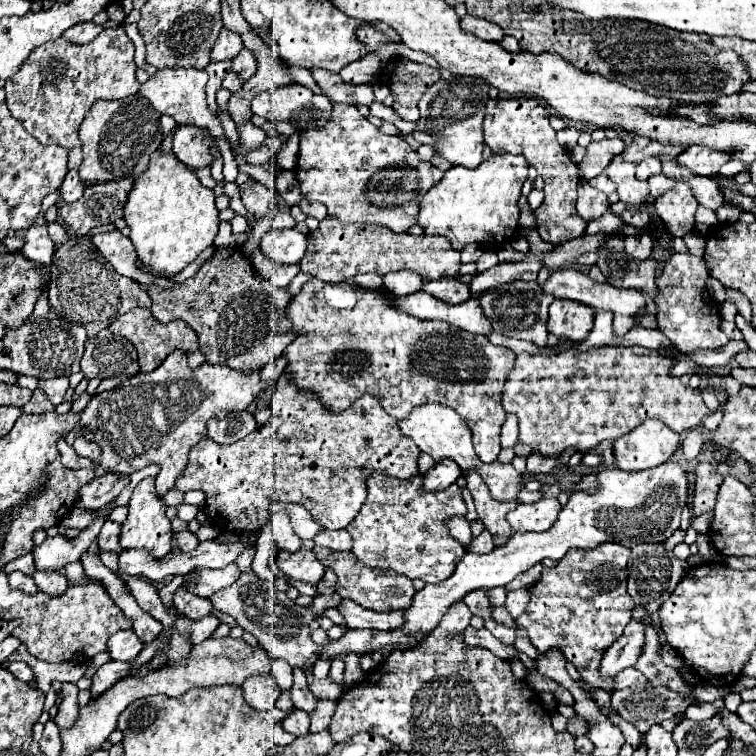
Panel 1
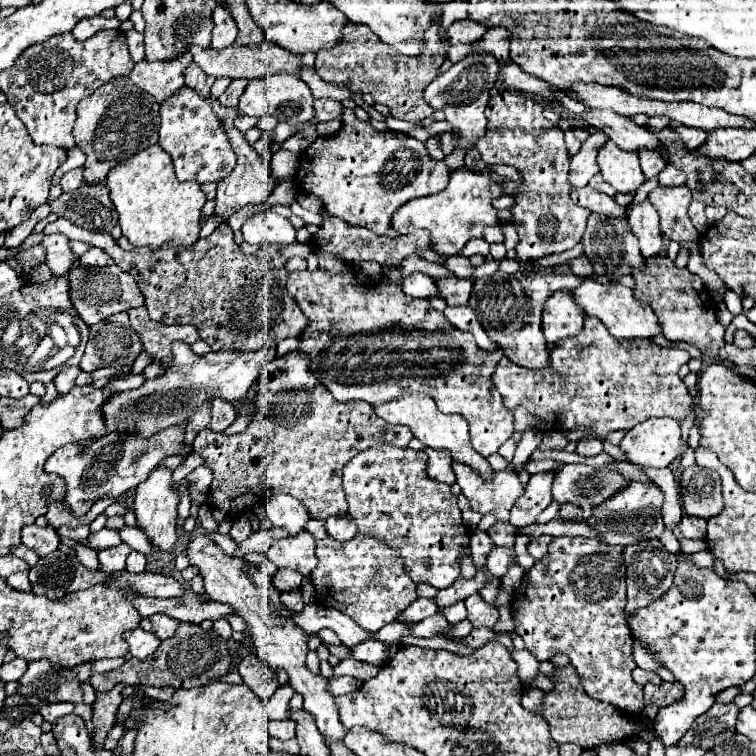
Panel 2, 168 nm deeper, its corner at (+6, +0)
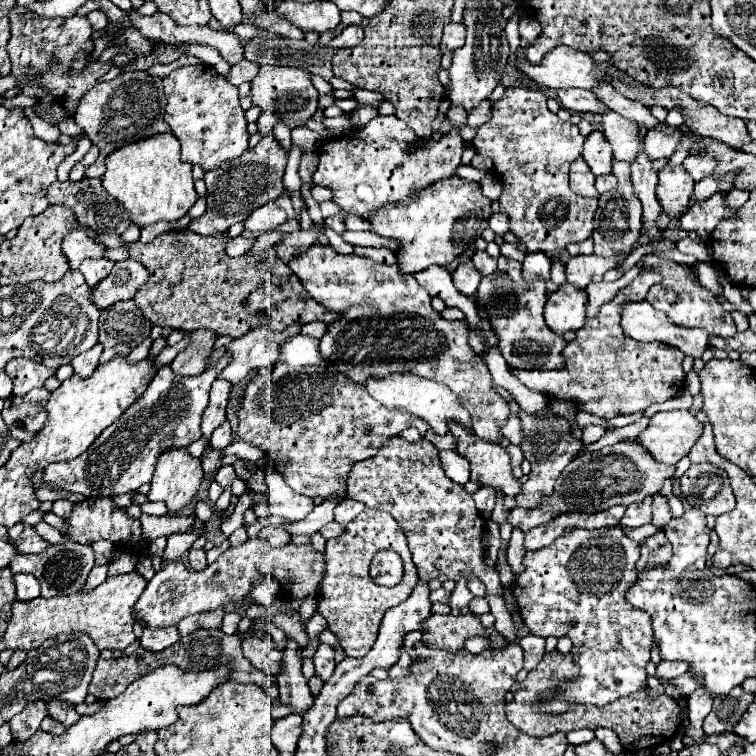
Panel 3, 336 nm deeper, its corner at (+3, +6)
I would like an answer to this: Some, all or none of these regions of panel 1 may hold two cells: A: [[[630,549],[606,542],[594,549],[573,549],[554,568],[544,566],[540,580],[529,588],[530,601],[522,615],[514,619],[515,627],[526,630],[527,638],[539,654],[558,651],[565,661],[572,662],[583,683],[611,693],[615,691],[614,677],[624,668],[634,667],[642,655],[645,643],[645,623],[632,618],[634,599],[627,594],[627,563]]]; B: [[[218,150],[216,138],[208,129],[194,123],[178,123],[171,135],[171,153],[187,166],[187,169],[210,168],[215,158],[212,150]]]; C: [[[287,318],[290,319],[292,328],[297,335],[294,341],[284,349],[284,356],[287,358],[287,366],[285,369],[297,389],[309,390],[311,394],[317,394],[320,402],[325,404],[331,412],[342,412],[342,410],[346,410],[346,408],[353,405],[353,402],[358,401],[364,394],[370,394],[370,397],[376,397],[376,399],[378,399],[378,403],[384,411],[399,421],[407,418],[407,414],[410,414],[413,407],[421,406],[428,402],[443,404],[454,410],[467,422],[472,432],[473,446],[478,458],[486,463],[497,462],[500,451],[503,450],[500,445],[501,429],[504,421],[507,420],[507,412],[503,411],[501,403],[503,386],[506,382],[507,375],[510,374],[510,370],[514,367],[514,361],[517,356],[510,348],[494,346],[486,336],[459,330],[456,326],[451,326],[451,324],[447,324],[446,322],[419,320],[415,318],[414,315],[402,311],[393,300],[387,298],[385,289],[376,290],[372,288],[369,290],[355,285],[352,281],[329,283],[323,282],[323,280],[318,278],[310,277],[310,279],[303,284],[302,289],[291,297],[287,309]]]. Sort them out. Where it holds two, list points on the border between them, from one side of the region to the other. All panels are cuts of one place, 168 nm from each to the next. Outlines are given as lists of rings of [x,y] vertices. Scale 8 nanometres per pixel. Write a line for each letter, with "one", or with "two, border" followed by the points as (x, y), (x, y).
A: two, border (632, 618), (600, 660), (600, 673), (604, 677), (613, 677)
B: one
C: one

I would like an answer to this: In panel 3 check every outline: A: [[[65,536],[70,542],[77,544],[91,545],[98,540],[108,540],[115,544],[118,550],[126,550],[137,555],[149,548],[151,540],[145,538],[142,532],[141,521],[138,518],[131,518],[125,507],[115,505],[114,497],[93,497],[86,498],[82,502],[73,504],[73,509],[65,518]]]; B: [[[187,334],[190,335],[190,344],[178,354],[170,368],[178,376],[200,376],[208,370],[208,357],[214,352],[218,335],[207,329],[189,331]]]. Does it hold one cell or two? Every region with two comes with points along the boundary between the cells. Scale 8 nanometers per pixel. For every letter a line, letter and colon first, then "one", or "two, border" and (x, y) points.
A: one
B: one

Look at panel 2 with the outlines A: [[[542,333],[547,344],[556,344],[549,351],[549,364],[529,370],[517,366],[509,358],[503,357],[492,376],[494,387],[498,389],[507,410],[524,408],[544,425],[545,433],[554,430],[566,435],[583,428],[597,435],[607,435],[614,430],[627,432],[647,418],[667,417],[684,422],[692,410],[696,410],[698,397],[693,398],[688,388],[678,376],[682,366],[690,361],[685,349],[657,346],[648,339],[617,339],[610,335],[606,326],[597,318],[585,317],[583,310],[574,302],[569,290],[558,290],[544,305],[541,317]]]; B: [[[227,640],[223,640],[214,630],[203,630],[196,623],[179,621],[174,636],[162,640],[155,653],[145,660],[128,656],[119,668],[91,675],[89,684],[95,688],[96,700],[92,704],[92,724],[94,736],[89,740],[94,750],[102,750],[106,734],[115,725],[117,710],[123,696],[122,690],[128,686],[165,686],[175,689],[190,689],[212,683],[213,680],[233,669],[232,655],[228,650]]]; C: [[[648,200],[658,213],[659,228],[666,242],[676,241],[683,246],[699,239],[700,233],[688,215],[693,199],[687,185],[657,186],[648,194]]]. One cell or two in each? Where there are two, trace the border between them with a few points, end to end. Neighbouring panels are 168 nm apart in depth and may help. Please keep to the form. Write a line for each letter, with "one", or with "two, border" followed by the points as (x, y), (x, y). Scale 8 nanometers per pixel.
A: two, border (585, 317), (581, 329), (576, 335), (568, 336), (554, 343)
B: two, border (124, 685), (117, 682), (105, 692), (95, 690)
C: one

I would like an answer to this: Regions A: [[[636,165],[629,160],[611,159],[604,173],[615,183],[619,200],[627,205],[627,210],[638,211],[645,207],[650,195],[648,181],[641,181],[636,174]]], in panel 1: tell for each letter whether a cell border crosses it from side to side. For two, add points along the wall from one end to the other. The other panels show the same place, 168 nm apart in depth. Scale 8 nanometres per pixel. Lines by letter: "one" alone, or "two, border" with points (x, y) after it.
A: one

